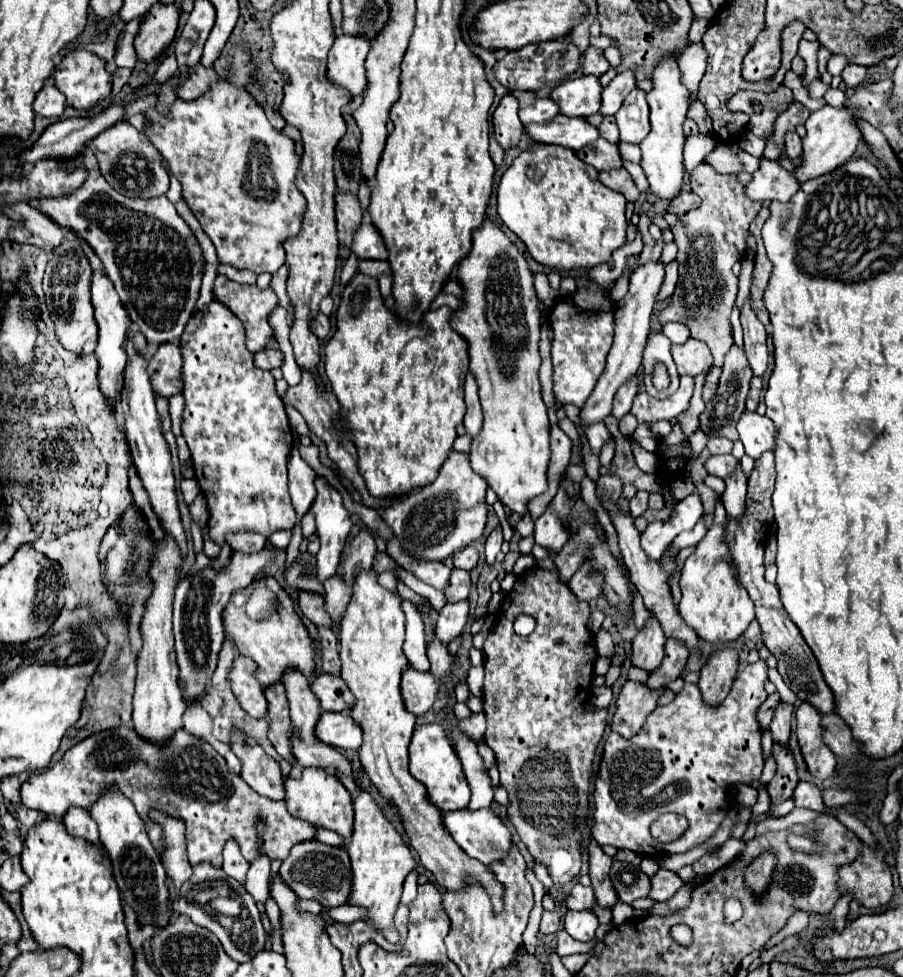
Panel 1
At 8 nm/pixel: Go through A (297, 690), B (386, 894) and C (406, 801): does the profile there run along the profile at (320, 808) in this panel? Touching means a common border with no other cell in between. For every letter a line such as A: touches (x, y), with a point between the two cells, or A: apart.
A: touches (320, 767)
B: touches (353, 822)
C: apart

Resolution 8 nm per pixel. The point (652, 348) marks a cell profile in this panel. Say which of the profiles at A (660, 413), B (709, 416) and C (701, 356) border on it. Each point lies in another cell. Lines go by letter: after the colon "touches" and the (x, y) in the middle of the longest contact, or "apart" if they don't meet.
A: touches (666, 397)
B: apart
C: touches (674, 361)

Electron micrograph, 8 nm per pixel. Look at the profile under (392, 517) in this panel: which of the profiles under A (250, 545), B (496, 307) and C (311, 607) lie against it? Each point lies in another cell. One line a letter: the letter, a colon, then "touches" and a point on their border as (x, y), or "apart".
A: apart
B: touches (475, 471)
C: apart

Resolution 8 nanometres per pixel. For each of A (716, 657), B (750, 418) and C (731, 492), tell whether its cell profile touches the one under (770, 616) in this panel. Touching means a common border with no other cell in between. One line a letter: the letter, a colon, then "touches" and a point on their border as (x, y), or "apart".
A: apart
B: touches (764, 454)
C: touches (745, 504)

